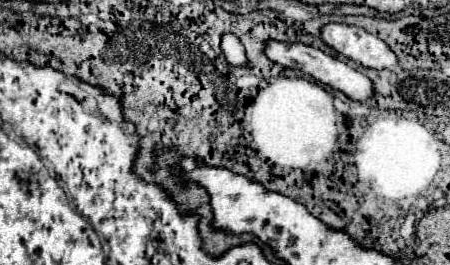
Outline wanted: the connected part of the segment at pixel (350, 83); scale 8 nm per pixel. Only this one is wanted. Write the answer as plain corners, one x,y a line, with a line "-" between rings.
270,39
266,45
264,45
264,53
270,61
274,63
280,63
284,67
290,67
290,69
298,69
310,77
314,77
316,81
324,83
324,85
330,85
342,93
346,93
350,99
354,101
364,101
368,97
372,97
372,81
358,73
356,69
352,69
350,65
338,61
336,57
332,55
326,55
324,51
316,49
316,47
310,47
310,45
304,45
304,43
284,43
284,41
276,41
276,39

